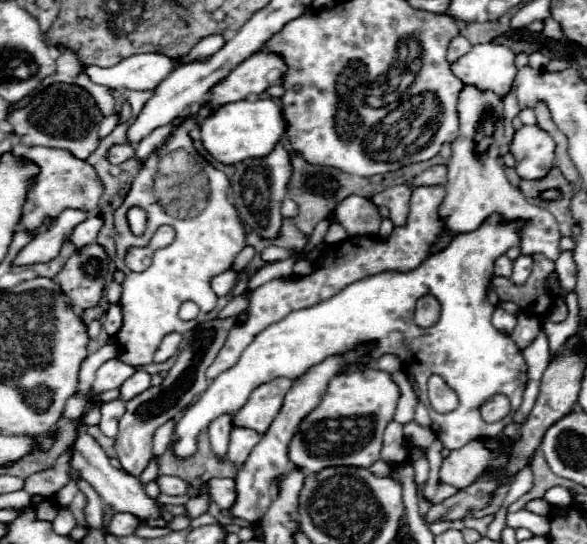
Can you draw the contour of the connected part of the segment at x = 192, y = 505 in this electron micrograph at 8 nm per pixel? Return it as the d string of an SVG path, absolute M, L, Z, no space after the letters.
M202 491L200 497L192 497L186 505L188 509L188 519L194 519L194 517L200 517L202 513L208 511L208 495Z

